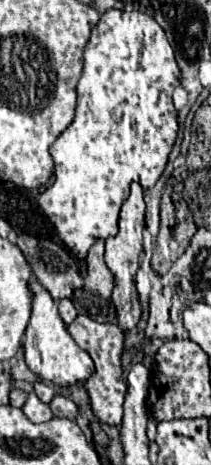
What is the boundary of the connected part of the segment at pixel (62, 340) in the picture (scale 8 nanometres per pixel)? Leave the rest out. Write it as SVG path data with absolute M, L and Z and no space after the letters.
M30 276L28 286L32 290L32 314L30 314L30 322L26 326L26 334L22 340L28 368L34 374L38 374L42 380L50 380L50 382L60 384L60 386L78 384L78 382L86 380L94 372L92 358L68 334L66 324L60 318L56 302L48 294L48 290L44 290L44 286L40 286L40 282L34 276Z

